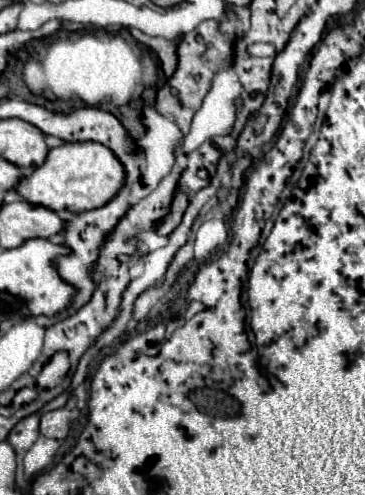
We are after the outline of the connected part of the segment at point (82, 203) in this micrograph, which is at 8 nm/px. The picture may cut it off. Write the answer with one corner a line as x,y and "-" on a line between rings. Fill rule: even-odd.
69,142
59,148
51,148
41,166
19,178
15,190
25,202
49,208
53,212
83,212
89,208
99,208
105,200
111,200
121,188
123,178
125,170
109,148
99,142

